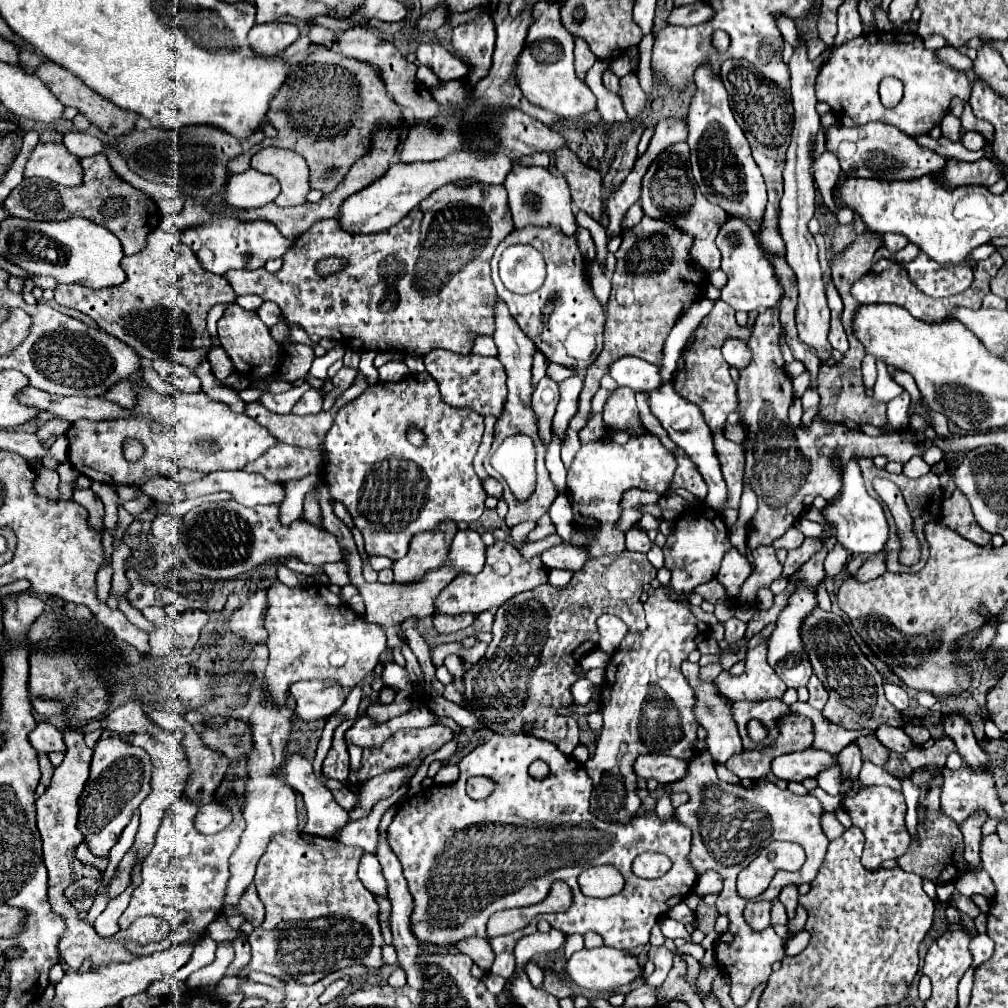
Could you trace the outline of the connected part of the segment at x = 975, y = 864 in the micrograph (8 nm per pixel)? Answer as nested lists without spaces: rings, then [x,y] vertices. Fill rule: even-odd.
[[[974,811],[960,823],[960,831],[964,835],[964,855],[970,865],[970,871],[980,869],[980,843],[982,843],[982,825],[986,823],[988,815],[984,811]]]

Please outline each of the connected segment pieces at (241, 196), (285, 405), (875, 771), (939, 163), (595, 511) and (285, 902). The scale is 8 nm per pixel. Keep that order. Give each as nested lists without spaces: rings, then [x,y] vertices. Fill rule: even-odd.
[[[248,169],[246,173],[230,175],[228,189],[224,191],[226,191],[224,199],[230,205],[236,205],[240,209],[250,209],[272,203],[280,193],[280,183],[272,175]]]
[[[304,383],[304,385],[300,385],[300,387],[290,389],[288,393],[282,393],[282,395],[262,395],[262,397],[260,397],[260,403],[262,403],[268,411],[272,411],[272,413],[288,415],[288,413],[292,411],[296,399],[298,399],[304,391],[308,391],[308,389],[310,389],[310,385]]]
[[[864,761],[864,763],[862,763],[860,781],[862,781],[864,785],[888,785],[888,787],[900,791],[900,779],[896,779],[894,775],[888,775],[882,767],[876,767],[876,765],[870,763],[870,761]]]
[[[840,123],[826,129],[826,149],[836,153],[840,167],[848,177],[884,179],[884,181],[910,181],[928,173],[942,173],[948,157],[920,147],[914,137],[886,123],[866,123],[860,127],[844,127]]]
[[[652,433],[634,437],[626,445],[616,443],[604,445],[594,441],[580,447],[568,469],[566,483],[568,483],[570,507],[574,513],[574,525],[594,535],[594,539],[586,545],[588,559],[622,553],[626,549],[624,545],[626,533],[618,529],[618,519],[622,515],[620,507],[622,495],[634,487],[664,495],[670,489],[674,471],[676,471],[674,455]]]
[[[302,831],[276,833],[268,843],[264,857],[260,859],[254,877],[260,901],[266,907],[266,919],[264,925],[256,927],[248,937],[252,959],[246,965],[246,971],[264,971],[282,981],[294,979],[306,985],[312,985],[324,979],[328,973],[340,971],[354,961],[378,971],[384,965],[380,955],[384,941],[378,923],[378,903],[358,879],[362,855],[362,847],[348,847],[336,839],[312,837]]]

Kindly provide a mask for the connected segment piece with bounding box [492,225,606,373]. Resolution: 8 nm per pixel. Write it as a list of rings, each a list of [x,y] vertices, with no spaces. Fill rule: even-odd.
[[[532,227],[512,231],[498,247],[492,257],[492,281],[498,291],[498,297],[508,305],[514,321],[524,329],[524,333],[532,339],[536,349],[550,361],[562,367],[574,369],[576,373],[586,371],[592,361],[602,351],[602,331],[604,331],[604,309],[600,301],[594,297],[590,281],[586,279],[586,261],[578,249],[576,237],[564,235],[556,227]],[[526,243],[538,249],[544,255],[546,279],[538,289],[527,295],[510,293],[500,277],[498,277],[498,261],[506,247]]]

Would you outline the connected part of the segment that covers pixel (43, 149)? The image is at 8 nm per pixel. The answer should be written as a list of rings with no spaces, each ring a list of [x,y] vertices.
[[[38,143],[26,161],[24,177],[42,177],[64,187],[78,187],[84,171],[80,159],[74,157],[62,143]]]

